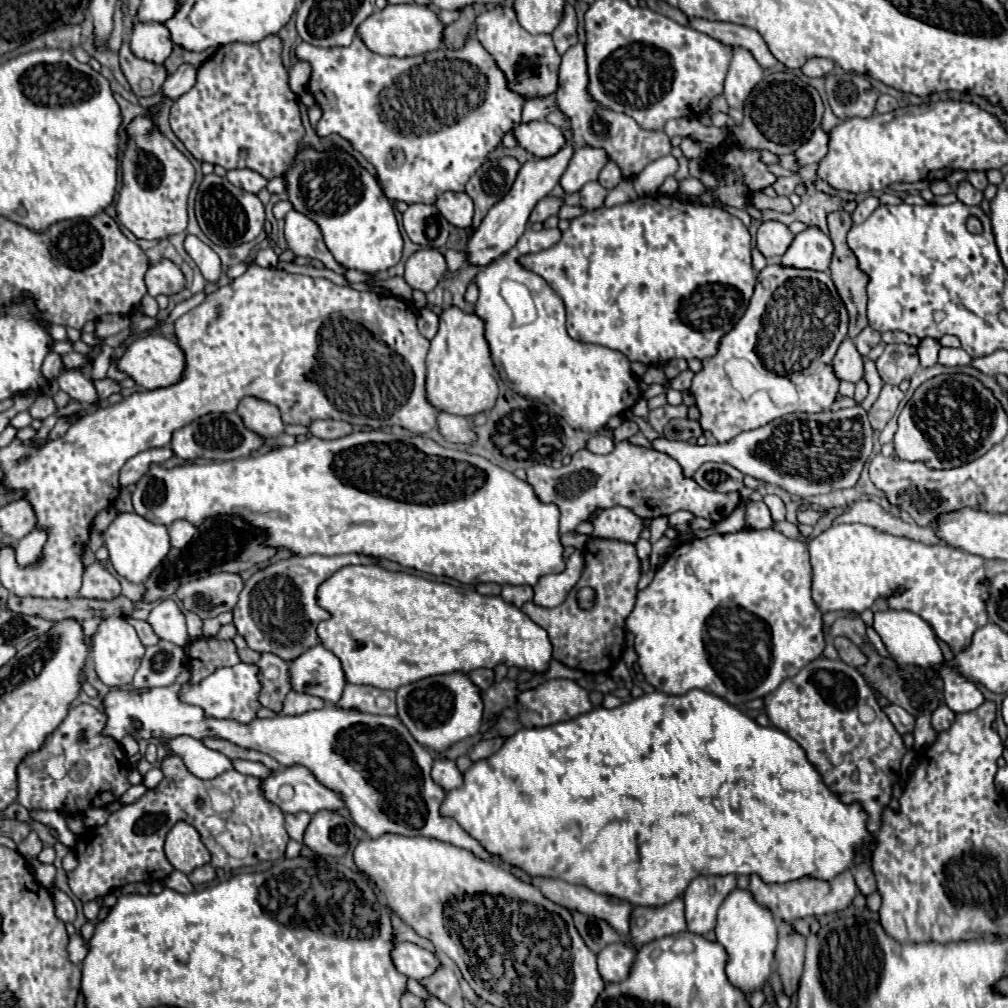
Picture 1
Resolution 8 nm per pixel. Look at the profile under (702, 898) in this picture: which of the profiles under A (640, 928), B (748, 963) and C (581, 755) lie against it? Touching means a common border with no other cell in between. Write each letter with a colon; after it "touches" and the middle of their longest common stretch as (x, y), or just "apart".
A: touches (684, 913)
B: touches (719, 905)
C: touches (708, 874)

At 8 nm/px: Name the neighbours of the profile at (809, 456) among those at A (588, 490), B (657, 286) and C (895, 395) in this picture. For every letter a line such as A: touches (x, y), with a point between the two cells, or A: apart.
A: touches (674, 459)
B: apart
C: touches (870, 422)

